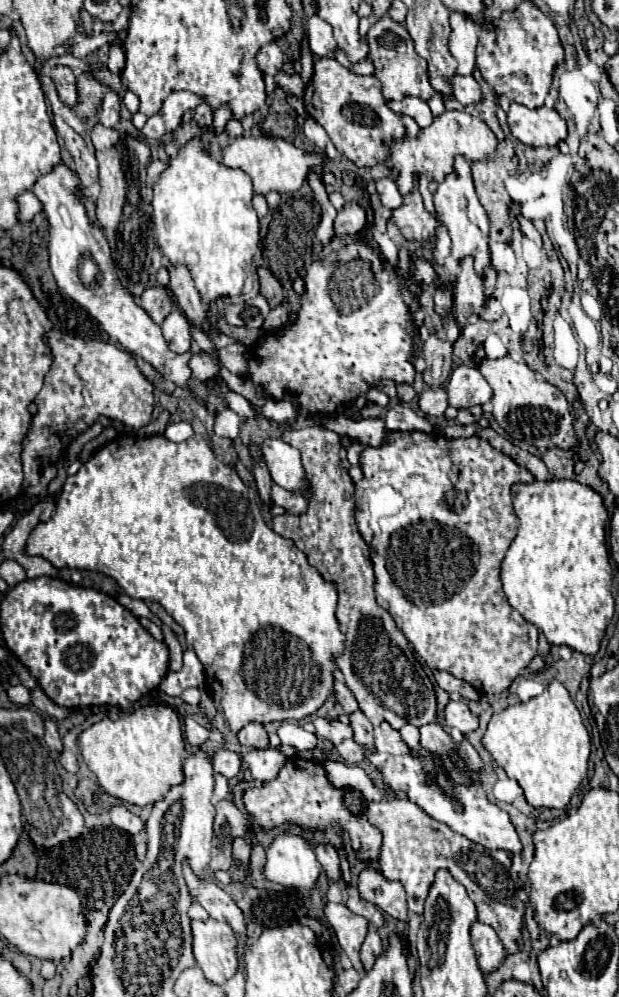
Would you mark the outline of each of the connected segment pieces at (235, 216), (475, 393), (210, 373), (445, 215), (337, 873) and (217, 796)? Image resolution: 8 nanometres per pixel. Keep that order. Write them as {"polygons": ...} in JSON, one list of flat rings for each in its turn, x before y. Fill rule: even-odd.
{"polygons":[[[193,137,177,153,177,157,167,159,167,169,153,183,153,231,155,239,163,249,163,255,173,265,185,265,191,271,201,301,209,305,223,295,239,295,243,291,245,279,251,273,253,253,261,242,259,217,251,205,253,187,251,179,243,171,231,171,221,161,211,157,209,145,203,139]],[[475,363,459,365,451,373,449,385,445,389,447,389,447,401,455,409,483,405,491,399,491,387,483,379]],[[194,340,191,343,191,350,196,354,189,361,189,367,193,371,193,377,199,379,199,381,207,381,209,377,215,377,217,371,219,371,215,359,211,359,207,353,203,353]],[[455,157,453,173,445,177,443,183,439,183,439,189,433,195,435,201,435,211,449,229,451,235,451,255,461,261,463,257,471,255,475,259,475,271,479,275,485,275,489,267,489,219,485,209,479,205,479,199,473,189,473,179,471,179,471,167,465,161,465,157]],[[315,845,315,855,317,861,321,863,323,871,329,875,331,881,337,881,341,877,341,869,339,869,339,855,335,851,333,845]],[[217,775,215,777,215,791,213,791,213,799,211,799,213,805,217,805,221,799,225,799,229,791,231,791,229,789,229,779,223,777,223,775]]]}

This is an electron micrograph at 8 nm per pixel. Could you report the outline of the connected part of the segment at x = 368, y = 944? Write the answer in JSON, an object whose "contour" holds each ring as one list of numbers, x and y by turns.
{"contour":[[371,927,369,933,367,933,367,939,365,939,363,947,361,947,361,963,363,963,365,971,369,971,373,967,377,955,381,955,381,951,383,951,383,943,381,943,381,939,377,935,377,929]]}

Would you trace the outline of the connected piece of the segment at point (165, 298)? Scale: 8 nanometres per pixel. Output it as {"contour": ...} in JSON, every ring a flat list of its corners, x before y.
{"contour":[[149,287,149,289,145,289,143,295,141,295,141,307,149,313,149,317,157,325,161,325,161,321,175,309,171,305,167,289,163,289,163,287]]}

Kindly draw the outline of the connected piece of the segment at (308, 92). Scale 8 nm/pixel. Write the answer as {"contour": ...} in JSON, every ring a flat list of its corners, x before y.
{"contour":[[333,57,315,61,311,83,305,87,303,103,307,113,325,127,329,139,349,161,359,167,373,167,387,159,387,145,405,137,405,127,397,113,393,113,381,95,381,83,371,75,355,75,339,65]]}

